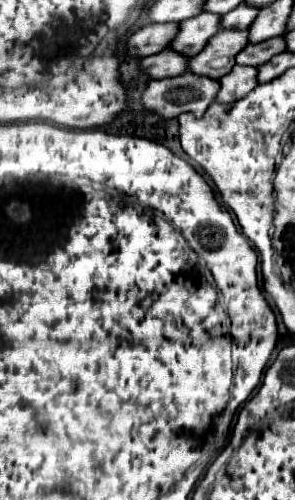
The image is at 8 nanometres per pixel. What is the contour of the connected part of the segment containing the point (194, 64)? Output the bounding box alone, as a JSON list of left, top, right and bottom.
[189,30,247,78]

